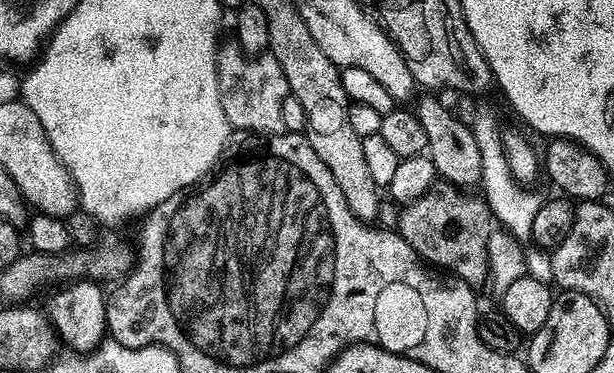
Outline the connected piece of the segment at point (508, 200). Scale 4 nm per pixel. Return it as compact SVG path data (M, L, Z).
M485 108L481 109L471 127L477 141L478 156L481 157L482 172L478 183L481 195L490 207L493 217L513 234L515 239L523 244L529 243L532 239L535 214L541 208L543 199L541 195L538 196L530 190L531 187L525 186L513 176L504 150L505 137L503 132L500 132L497 116Z

